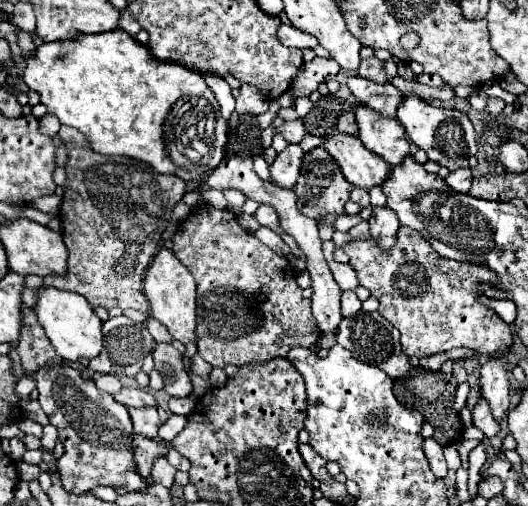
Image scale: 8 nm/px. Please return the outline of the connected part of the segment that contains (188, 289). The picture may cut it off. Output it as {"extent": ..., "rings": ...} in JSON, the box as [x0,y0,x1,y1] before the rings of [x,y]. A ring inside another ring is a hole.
{"extent":[143,247,197,361],"rings":[[[163,247],[151,261],[151,265],[147,267],[145,273],[145,281],[143,281],[143,289],[145,289],[145,297],[151,303],[151,315],[161,321],[169,333],[185,343],[187,351],[185,351],[185,361],[195,355],[197,347],[195,347],[195,281],[189,273],[189,269],[175,257],[175,253],[167,247]]]}

